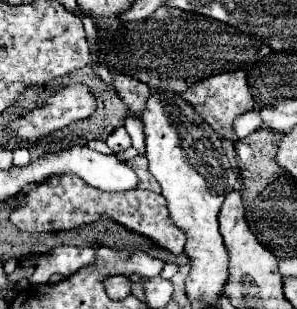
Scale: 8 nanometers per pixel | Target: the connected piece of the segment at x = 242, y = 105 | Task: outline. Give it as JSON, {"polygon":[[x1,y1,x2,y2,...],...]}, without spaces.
{"polygon":[[234,70,234,72,224,72,224,74,216,74,210,76,206,80,200,80,198,84,190,86,184,94,184,100,188,100,194,110,222,136,228,140,238,140,236,132,234,132,234,120,246,112,250,112,254,108,254,100,246,82,246,72,244,70]]}

